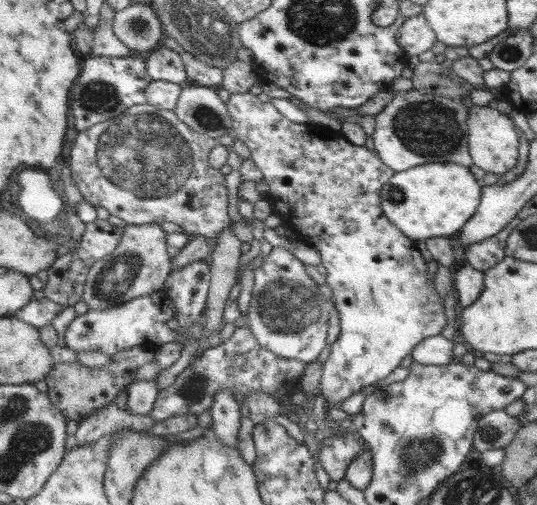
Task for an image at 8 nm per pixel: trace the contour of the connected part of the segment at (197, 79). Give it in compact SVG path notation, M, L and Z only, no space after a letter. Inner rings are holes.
M164 35L158 43L158 47L165 47L176 51L180 55L187 73L186 83L201 88L212 88L221 85L223 80L223 69L218 66L208 65L202 60L194 57L192 53L186 51L174 38Z

